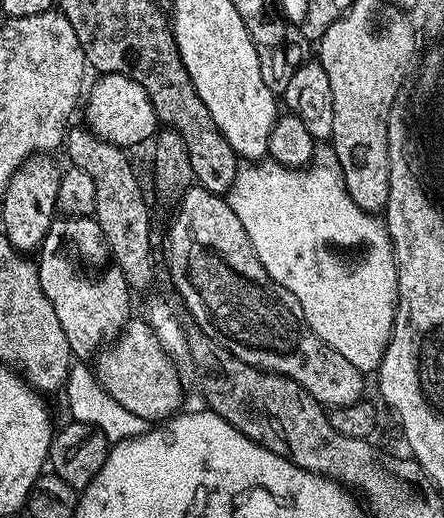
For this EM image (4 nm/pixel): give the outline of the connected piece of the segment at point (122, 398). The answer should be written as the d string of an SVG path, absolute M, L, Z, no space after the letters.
M129 318L117 335L103 344L92 365L94 378L112 399L149 423L161 423L181 410L182 390L177 366L147 320Z

